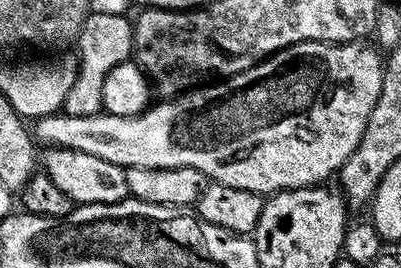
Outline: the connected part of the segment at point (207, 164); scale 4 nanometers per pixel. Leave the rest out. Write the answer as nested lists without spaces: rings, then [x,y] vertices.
[[[306,42],[291,44],[289,47],[282,48],[274,52],[268,58],[261,59],[259,63],[252,67],[221,78],[219,81],[212,81],[209,87],[200,87],[197,91],[185,90],[177,94],[173,103],[160,103],[149,106],[147,111],[134,117],[118,117],[101,113],[90,117],[74,117],[57,113],[54,115],[43,115],[34,123],[34,139],[37,144],[49,147],[65,147],[71,151],[81,151],[90,153],[94,157],[102,157],[102,161],[110,161],[114,165],[123,167],[137,167],[138,169],[170,169],[171,167],[189,167],[198,169],[209,181],[230,185],[230,189],[246,189],[265,197],[274,195],[278,191],[289,191],[295,187],[314,187],[328,181],[328,178],[335,176],[340,167],[358,149],[358,141],[362,141],[362,133],[366,133],[366,121],[370,121],[370,113],[374,113],[374,105],[378,101],[378,93],[382,93],[382,81],[384,80],[384,59],[381,52],[375,46],[367,42],[350,43],[321,43]]]

